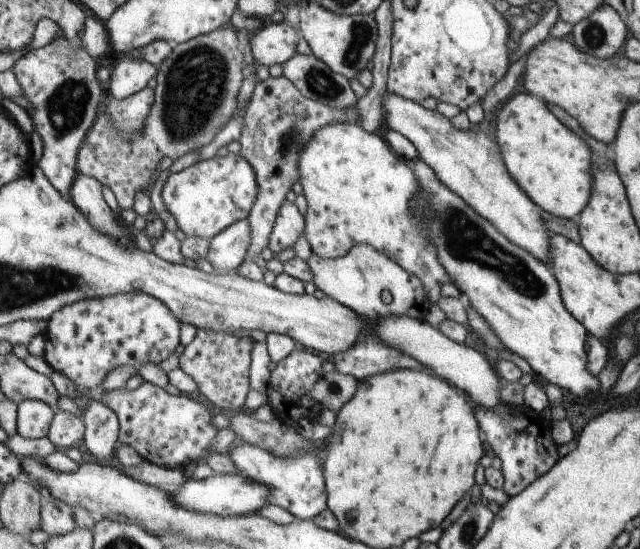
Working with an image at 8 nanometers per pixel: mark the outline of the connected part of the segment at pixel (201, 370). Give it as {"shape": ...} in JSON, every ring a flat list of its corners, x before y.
{"shape":[[197,328,189,344,178,357,178,368,188,375,196,385,197,394,215,406,233,410,241,407,249,390,249,355,254,340,237,338,217,330]]}

